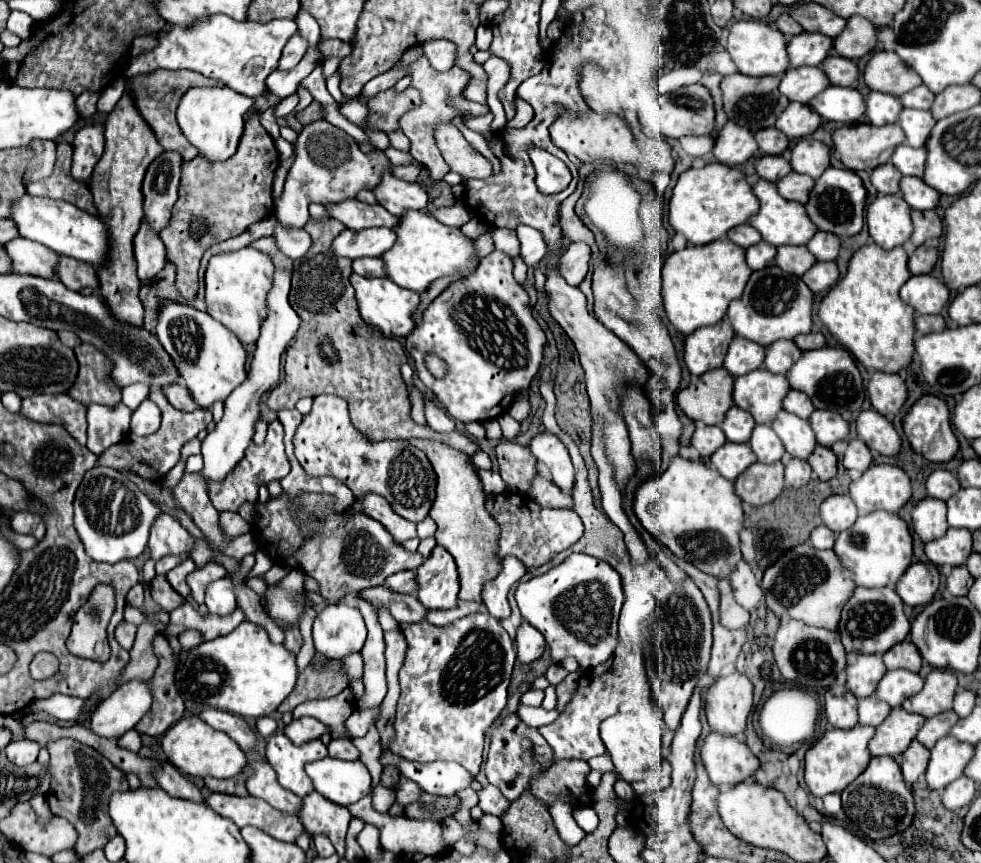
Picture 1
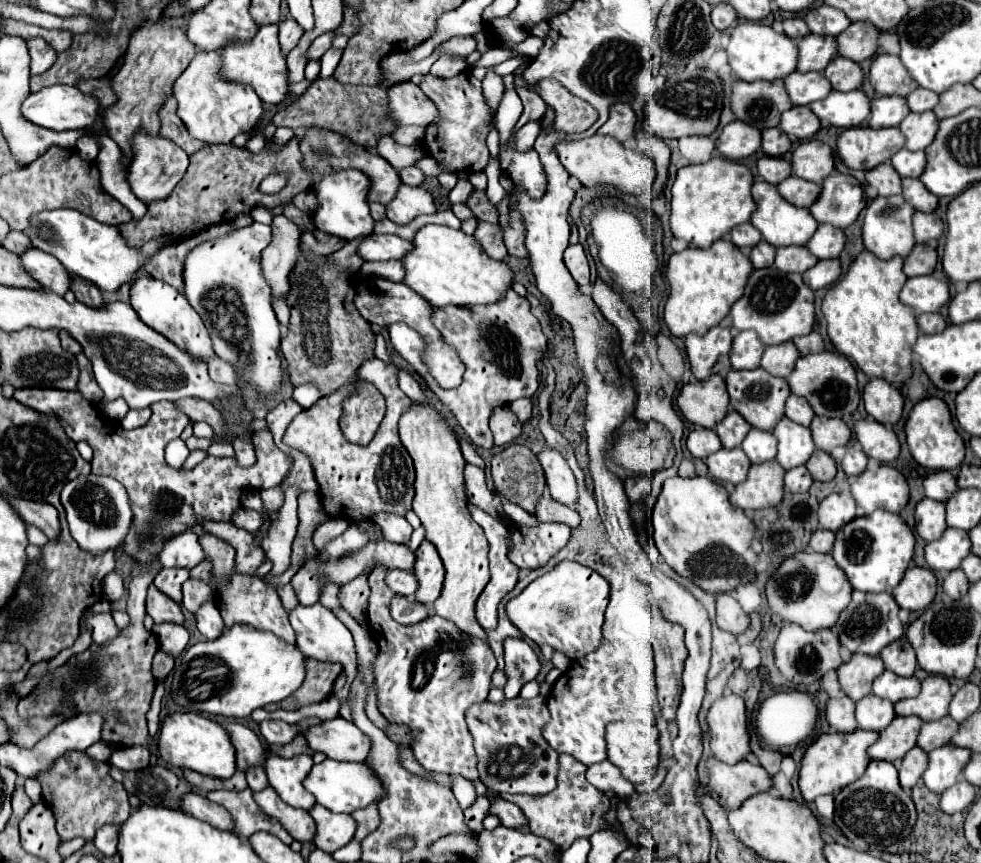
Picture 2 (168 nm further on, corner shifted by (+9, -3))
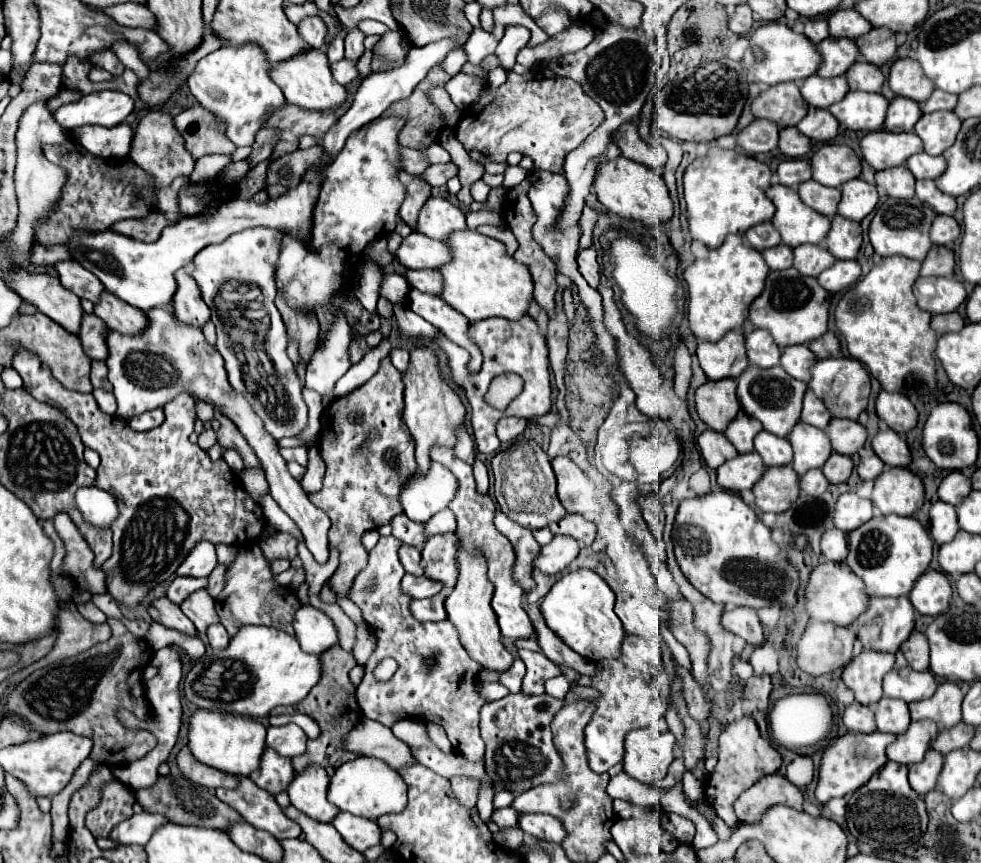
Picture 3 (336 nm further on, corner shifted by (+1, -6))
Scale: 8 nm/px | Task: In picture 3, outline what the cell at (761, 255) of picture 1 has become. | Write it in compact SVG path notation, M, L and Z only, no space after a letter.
M787 245L765 249L761 255L771 269L789 269L793 265L793 249Z

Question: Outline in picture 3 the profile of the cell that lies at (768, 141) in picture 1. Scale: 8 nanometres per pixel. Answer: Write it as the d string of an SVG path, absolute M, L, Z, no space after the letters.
M785 127L779 131L779 149L787 157L803 157L811 149L811 143L797 127Z

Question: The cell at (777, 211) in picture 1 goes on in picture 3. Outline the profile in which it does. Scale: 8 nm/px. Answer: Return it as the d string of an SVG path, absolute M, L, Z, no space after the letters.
M771 185L765 193L777 209L771 223L777 227L785 245L799 247L803 243L823 243L827 231L831 229L829 217L805 207L797 191L785 185Z

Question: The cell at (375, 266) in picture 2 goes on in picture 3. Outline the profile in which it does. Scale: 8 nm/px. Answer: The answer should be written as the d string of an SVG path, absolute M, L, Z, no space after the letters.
M407 269L405 279L411 287L415 287L423 293L433 293L433 295L441 293L441 275L435 269L421 269L421 271Z

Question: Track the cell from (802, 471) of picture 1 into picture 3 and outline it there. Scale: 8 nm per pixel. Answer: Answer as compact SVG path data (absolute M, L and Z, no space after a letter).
M813 469L813 471L807 471L805 475L799 477L799 487L803 493L811 495L811 497L819 497L821 493L827 491L827 479L825 475L821 473L821 469Z

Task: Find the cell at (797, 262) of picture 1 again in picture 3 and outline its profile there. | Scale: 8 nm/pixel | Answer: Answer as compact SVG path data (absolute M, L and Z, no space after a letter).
M799 245L793 249L793 255L795 255L793 267L801 271L801 275L809 277L817 277L821 271L835 263L833 255L829 255L829 251L821 245Z

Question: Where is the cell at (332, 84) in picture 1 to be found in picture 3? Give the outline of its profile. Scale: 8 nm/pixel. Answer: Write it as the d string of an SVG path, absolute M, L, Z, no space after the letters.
M359 29L351 31L351 33L345 37L345 59L347 59L347 61L357 61L357 59L363 55L363 51L365 51L363 39L365 39L365 35L363 35Z

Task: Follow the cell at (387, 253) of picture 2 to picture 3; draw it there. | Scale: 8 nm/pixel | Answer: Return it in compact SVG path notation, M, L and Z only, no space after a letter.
M415 231L403 239L395 257L407 269L437 269L451 261L449 247L443 241L425 237Z

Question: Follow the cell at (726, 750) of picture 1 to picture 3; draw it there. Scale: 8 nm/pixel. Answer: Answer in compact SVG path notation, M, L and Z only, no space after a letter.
M765 775L743 791L733 803L735 815L743 823L755 823L773 805L787 805L801 811L803 793L781 775Z

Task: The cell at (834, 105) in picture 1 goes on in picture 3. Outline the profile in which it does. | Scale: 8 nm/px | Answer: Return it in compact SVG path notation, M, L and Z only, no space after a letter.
M849 91L839 103L833 103L829 107L829 113L847 129L851 131L877 131L883 127L885 113L887 113L889 101L881 93L863 93L863 91Z

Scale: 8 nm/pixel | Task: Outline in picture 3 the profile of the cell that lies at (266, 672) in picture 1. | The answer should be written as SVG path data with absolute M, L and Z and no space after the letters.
M247 625L221 651L211 651L193 663L183 681L183 695L189 703L245 717L265 717L277 705L299 703L321 677L317 655L301 651L295 637L265 625Z

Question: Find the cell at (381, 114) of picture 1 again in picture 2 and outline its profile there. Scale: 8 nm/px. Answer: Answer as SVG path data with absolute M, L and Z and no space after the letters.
M399 82L387 90L389 94L389 106L391 106L391 118L401 124L417 124L417 126L429 126L437 118L437 106L431 102L429 96L423 94L423 90L413 82Z

